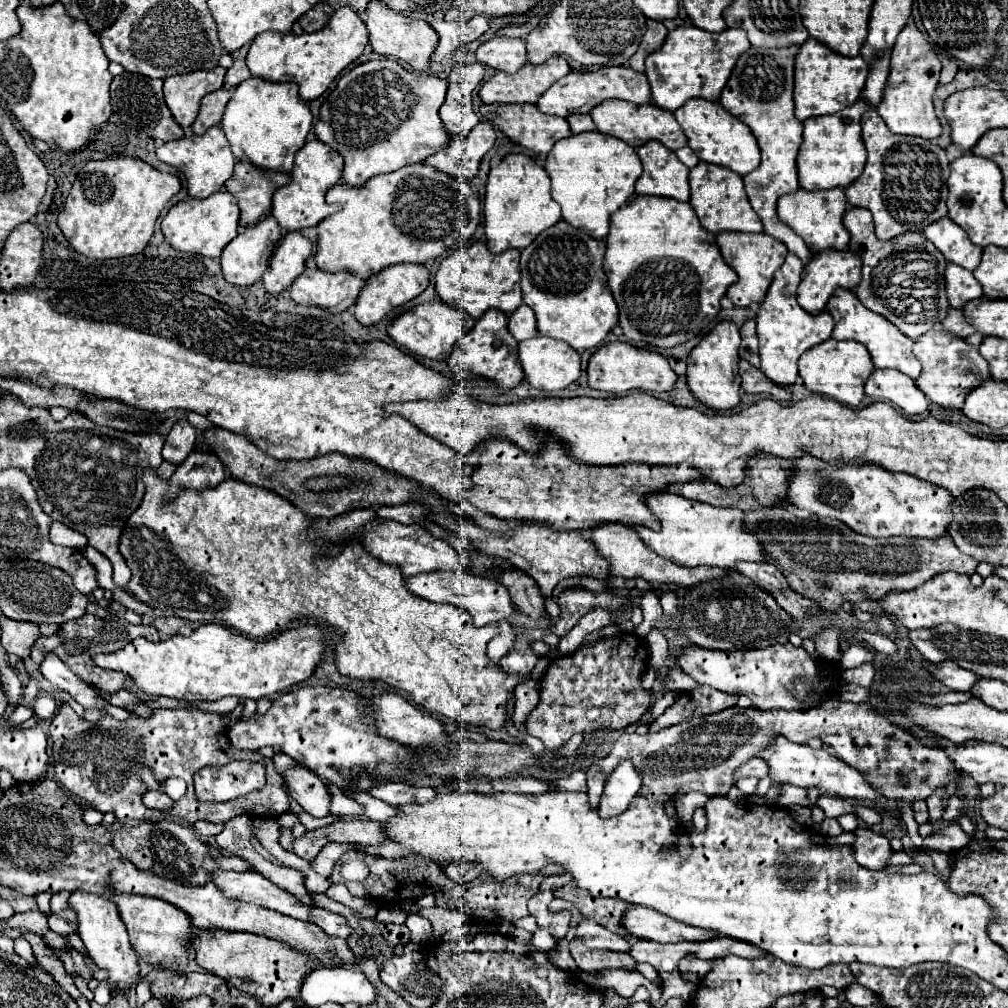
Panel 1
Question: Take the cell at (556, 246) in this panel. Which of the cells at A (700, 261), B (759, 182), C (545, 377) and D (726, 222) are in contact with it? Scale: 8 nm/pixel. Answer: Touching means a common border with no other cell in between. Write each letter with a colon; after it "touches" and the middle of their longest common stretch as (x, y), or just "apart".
A: touches (607, 282)
B: apart
C: touches (562, 340)
D: apart

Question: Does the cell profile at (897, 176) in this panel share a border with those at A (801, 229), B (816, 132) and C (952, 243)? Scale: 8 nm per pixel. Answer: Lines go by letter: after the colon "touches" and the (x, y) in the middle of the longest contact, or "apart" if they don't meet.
A: touches (845, 198)
B: touches (865, 147)
C: touches (933, 222)

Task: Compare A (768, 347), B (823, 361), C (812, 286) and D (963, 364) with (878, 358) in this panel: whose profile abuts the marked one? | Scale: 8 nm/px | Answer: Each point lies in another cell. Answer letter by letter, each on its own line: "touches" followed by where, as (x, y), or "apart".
A: touches (833, 321)
B: touches (858, 344)
C: touches (834, 293)
D: touches (917, 359)

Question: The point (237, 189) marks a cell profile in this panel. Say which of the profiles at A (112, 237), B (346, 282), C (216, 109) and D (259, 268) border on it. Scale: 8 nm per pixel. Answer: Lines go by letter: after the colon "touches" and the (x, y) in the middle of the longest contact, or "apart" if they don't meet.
A: apart
B: apart
C: apart
D: touches (257, 222)

